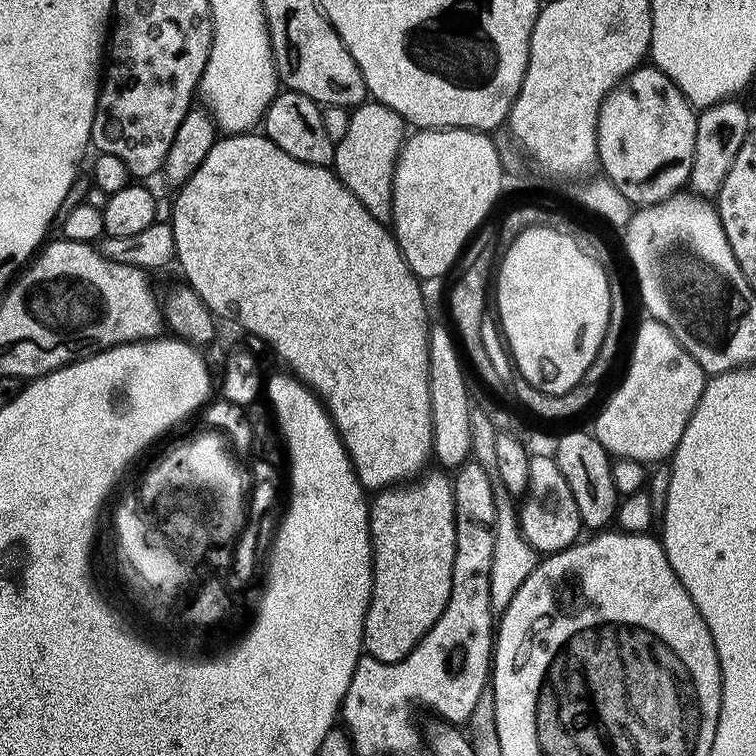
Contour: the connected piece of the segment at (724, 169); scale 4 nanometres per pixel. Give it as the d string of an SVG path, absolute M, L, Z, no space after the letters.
M736 98L723 100L721 104L711 104L697 115L694 162L692 173L688 176L688 184L691 191L701 198L715 198L720 193L726 174L730 174L730 166L734 166L734 157L738 155L738 150L742 150L742 142L746 142L750 125L748 112L740 102Z

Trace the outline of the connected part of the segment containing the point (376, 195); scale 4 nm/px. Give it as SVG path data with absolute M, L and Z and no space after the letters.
M369 98L351 109L349 125L340 141L336 142L336 153L331 167L336 177L370 210L378 223L388 226L393 223L394 178L400 149L406 139L406 123L398 113L379 101Z

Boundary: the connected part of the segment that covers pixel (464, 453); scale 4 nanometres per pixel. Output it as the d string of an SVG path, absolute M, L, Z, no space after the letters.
M445 326L445 328L433 327L428 334L428 381L430 382L430 410L432 411L432 451L435 459L440 459L439 464L443 469L446 470L457 470L463 467L464 464L468 463L472 456L472 442L471 442L471 428L470 428L470 410L474 407L474 400L468 397L468 380L464 377L466 373L466 364L462 359L461 349L458 347L458 341L454 335L451 327Z

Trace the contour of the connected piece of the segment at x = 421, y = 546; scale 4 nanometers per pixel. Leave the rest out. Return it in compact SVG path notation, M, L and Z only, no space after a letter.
M425 471L418 482L377 491L370 500L372 597L364 619L362 648L383 664L406 658L438 622L450 598L456 549L454 480L447 471L437 471Z

